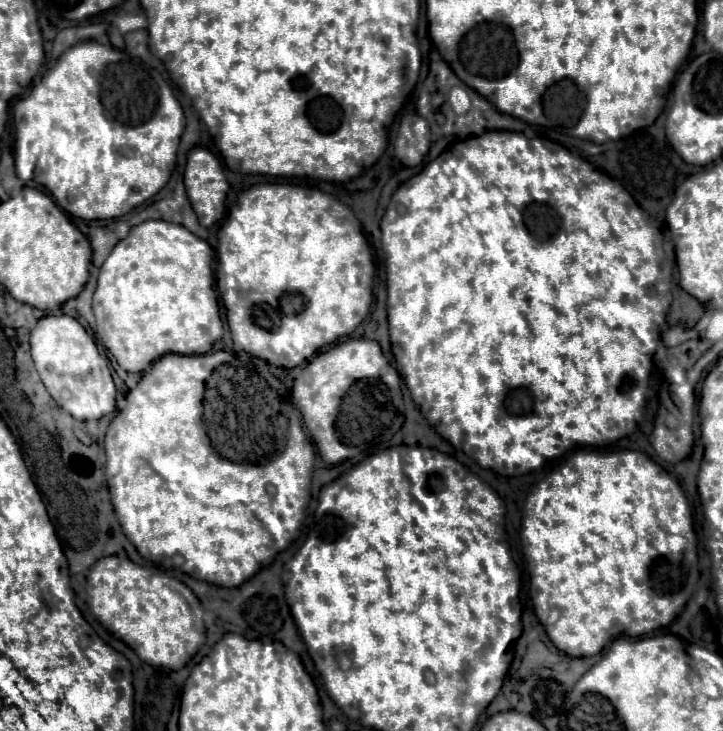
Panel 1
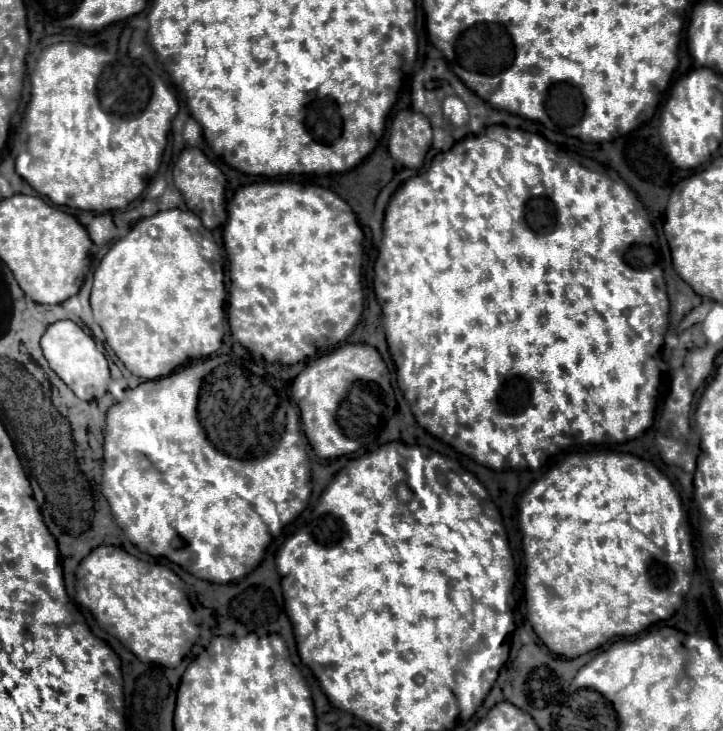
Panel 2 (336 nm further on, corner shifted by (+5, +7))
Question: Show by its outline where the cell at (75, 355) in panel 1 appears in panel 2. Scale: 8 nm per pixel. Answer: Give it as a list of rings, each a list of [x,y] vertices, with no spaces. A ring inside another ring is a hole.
[[[59,320],[49,324],[45,334],[41,336],[41,350],[45,360],[49,362],[49,368],[73,390],[73,394],[79,400],[91,402],[91,400],[101,400],[105,396],[111,380],[109,364],[103,352],[97,350],[95,340],[89,334],[85,334],[75,322]]]

